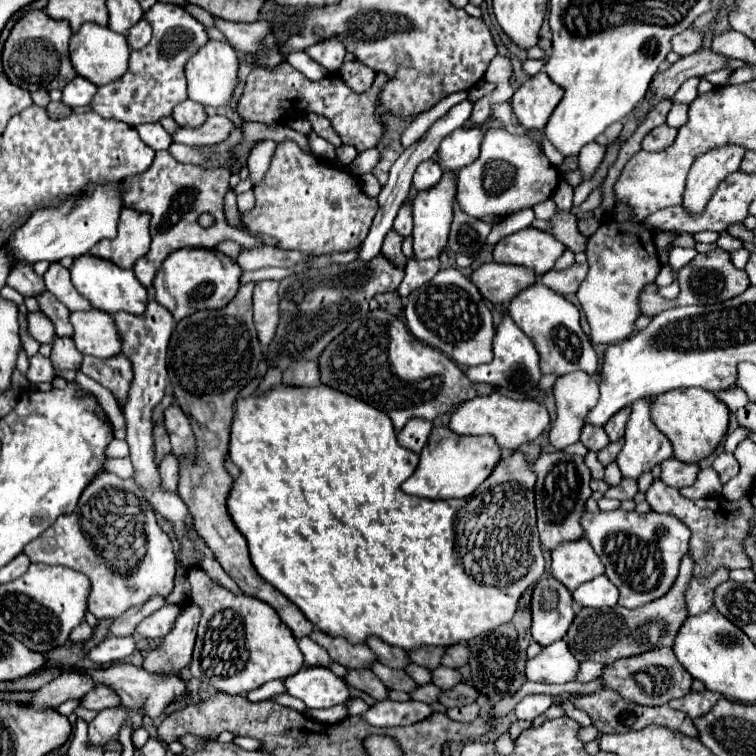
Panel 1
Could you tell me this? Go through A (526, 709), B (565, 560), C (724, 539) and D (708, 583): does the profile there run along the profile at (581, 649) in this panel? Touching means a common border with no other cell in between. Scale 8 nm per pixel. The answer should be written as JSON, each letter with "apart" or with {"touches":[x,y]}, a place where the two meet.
{"A":"apart","B":"apart","C":{"touches":[693,563]},"D":{"touches":[685,596]}}

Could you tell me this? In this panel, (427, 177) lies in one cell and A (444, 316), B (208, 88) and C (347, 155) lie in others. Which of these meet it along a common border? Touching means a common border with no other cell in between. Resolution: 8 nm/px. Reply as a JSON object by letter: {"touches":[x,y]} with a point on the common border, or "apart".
{"A":"apart","B":"apart","C":"apart"}

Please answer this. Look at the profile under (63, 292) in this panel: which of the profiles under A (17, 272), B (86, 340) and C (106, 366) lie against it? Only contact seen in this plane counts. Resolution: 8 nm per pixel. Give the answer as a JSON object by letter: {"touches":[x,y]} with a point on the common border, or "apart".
{"A":{"touches":[44,283]},"B":{"touches":[81,310]},"C":"apart"}

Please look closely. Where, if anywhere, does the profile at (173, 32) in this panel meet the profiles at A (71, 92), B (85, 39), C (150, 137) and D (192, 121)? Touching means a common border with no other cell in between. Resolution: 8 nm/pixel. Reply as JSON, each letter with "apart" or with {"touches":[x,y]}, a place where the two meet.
{"A":{"touches":[94,95]},"B":{"touches":[120,75]},"C":{"touches":[148,122]},"D":{"touches":[177,104]}}

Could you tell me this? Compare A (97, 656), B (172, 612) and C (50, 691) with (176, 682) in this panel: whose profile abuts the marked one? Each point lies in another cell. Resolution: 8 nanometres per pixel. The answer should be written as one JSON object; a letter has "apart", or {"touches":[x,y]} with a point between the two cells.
{"A":{"touches":[118,662]},"B":"apart","C":{"touches":[93,679]}}

